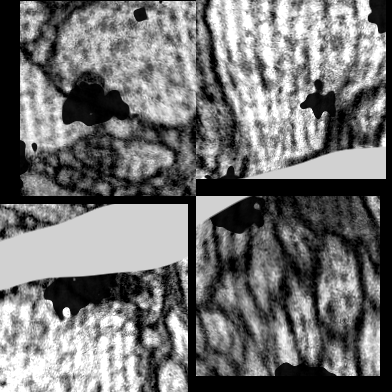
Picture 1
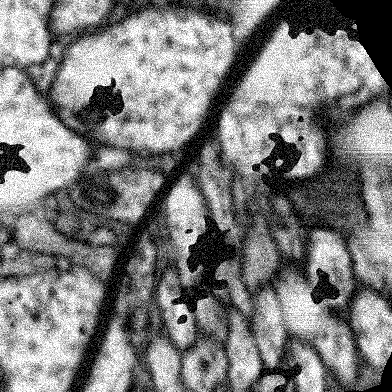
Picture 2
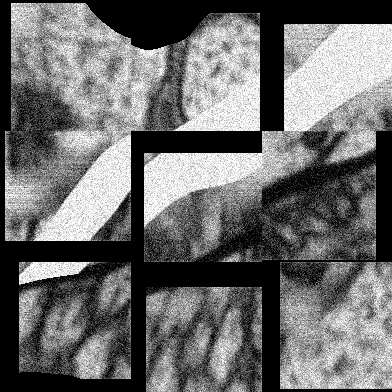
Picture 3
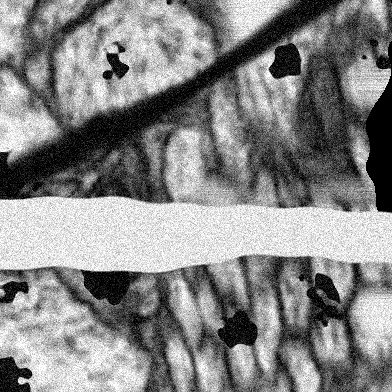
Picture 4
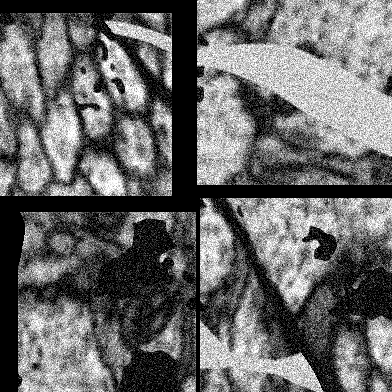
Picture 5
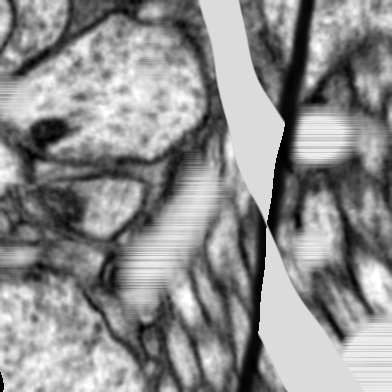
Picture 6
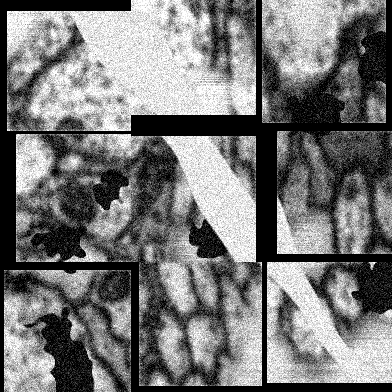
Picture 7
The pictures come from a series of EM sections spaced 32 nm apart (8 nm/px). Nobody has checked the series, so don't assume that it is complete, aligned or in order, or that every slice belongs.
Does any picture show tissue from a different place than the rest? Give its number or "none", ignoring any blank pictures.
none

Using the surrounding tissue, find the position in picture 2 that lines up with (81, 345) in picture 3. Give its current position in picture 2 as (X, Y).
(316, 353)

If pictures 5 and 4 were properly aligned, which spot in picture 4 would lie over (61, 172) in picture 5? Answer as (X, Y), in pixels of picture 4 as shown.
(263, 358)

